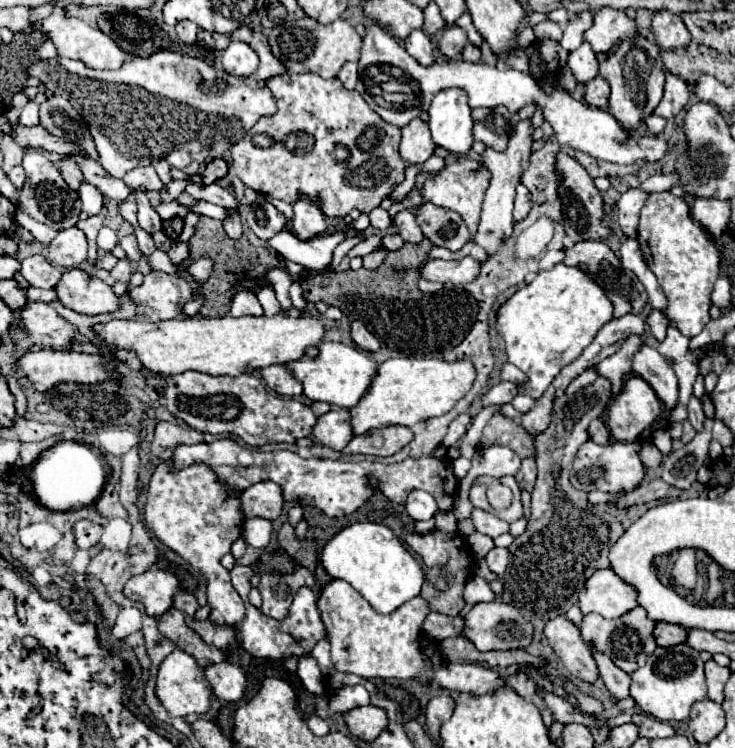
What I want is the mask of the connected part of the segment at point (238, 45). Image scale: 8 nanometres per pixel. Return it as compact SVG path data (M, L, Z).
M232 40L230 46L224 50L224 58L222 58L224 70L228 74L236 74L236 76L250 76L256 72L258 68L258 56L256 52L250 48L250 44L244 44L240 40Z

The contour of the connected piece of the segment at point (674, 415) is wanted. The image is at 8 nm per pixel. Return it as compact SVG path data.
M669 324L666 340L658 344L658 352L670 362L680 382L680 398L678 404L670 410L670 420L684 422L688 417L688 400L692 396L692 384L696 382L698 372L698 356L688 348L690 338L684 336L674 324Z

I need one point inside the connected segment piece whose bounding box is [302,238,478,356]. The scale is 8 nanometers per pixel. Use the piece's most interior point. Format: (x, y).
(387, 300)

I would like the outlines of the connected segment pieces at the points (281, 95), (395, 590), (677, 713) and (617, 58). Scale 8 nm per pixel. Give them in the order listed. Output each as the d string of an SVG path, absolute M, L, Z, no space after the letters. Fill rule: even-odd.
M312 72L308 74L284 74L284 76L274 76L268 78L268 86L272 90L272 94L278 100L278 112L270 118L260 118L244 136L244 140L240 140L238 144L232 146L232 172L252 190L256 192L264 192L264 194L272 194L280 200L286 202L296 202L296 194L304 194L306 198L310 198L312 202L316 202L320 206L320 210L326 216L336 216L336 218L344 218L346 214L350 214L354 208L358 208L364 214L370 214L372 208L380 206L380 202L392 194L392 190L404 180L404 170L406 164L402 162L400 154L398 154L398 144L400 144L400 128L386 124L384 120L380 120L380 116L376 116L376 112L372 112L372 108L368 108L368 104L364 104L364 98L356 92L356 90L346 90L340 80L332 78L332 80L324 80ZM304 130L308 134L314 136L316 144L314 150L304 154L304 156L296 156L294 152L290 152L284 144L284 138L292 132ZM254 136L270 136L272 144L270 146L256 146L254 144ZM336 146L346 146L350 156L340 162L334 156Z
M356 522L340 530L324 546L322 566L332 578L344 580L358 590L380 614L390 614L404 602L418 596L424 584L420 560L394 536L388 526L376 522Z
M678 644L670 648L656 648L648 662L632 674L630 696L636 700L636 706L662 720L686 722L690 716L690 706L706 698L706 680L704 680L704 662L698 652L688 644Z
M642 36L636 38L634 42L624 42L618 46L616 52L612 52L612 56L606 56L600 62L600 72L602 78L606 78L610 82L612 94L608 100L608 112L612 112L612 116L626 128L632 130L636 128L646 116L652 114L654 106L660 102L662 98L662 90L664 90L664 68L662 68L662 60L660 60L660 48L656 44L650 44L648 40L644 40Z

